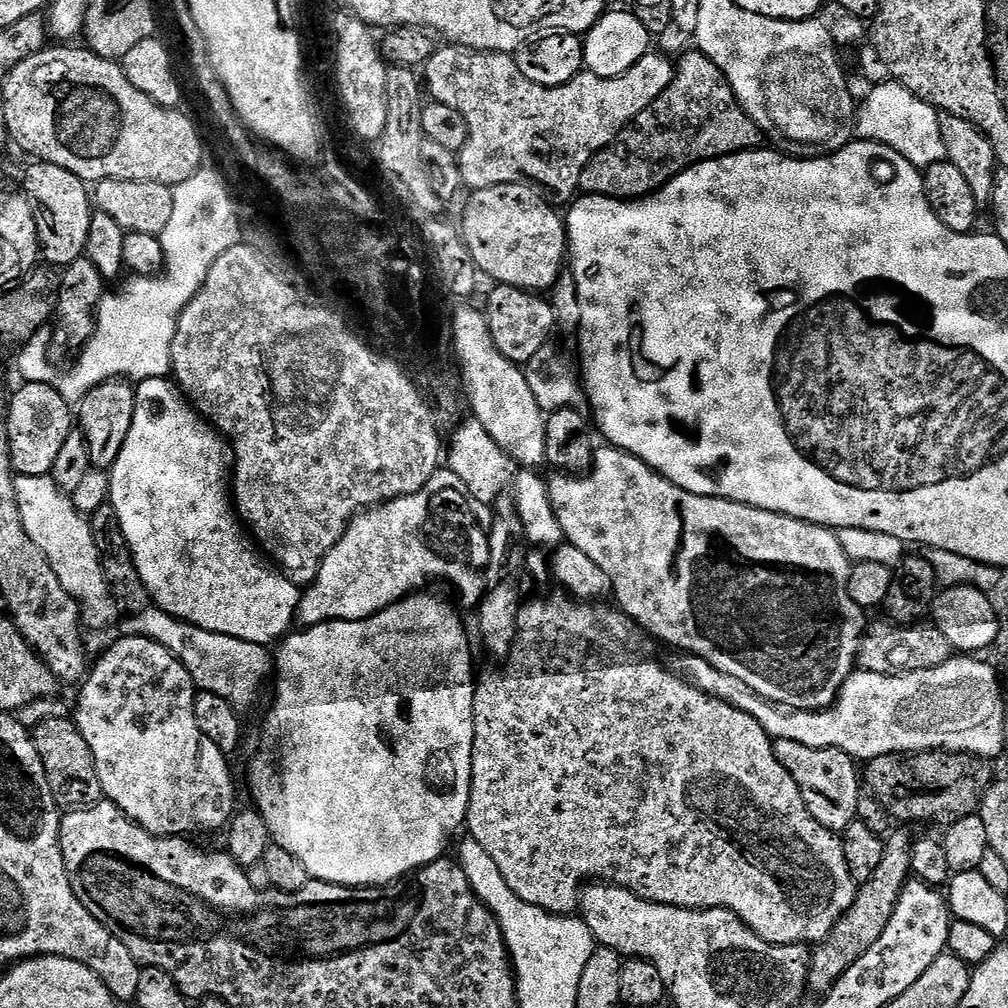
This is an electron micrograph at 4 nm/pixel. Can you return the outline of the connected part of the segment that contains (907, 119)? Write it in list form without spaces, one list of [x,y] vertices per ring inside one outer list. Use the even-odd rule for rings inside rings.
[[[897,82],[875,85],[871,91],[857,109],[855,135],[859,139],[890,146],[890,150],[902,154],[902,158],[921,170],[946,158],[940,129],[941,113],[936,108],[917,99],[906,86]]]

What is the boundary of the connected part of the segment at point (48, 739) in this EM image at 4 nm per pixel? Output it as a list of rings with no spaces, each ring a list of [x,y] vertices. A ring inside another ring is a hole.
[[[64,714],[58,718],[46,718],[46,722],[31,729],[31,734],[34,746],[42,758],[42,766],[46,766],[46,778],[50,782],[56,807],[61,810],[75,810],[99,804],[104,791],[98,782],[94,754],[90,746],[86,746],[86,738],[82,738],[75,719],[68,717],[67,720],[67,715]]]

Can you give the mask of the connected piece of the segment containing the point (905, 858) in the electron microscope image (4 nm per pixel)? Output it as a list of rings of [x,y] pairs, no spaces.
[[[896,832],[884,840],[884,853],[878,870],[866,883],[857,887],[850,910],[846,910],[846,914],[838,918],[827,938],[815,945],[811,953],[808,965],[808,988],[811,991],[820,992],[819,994],[829,992],[839,976],[850,970],[850,966],[854,966],[854,962],[858,962],[858,958],[862,958],[862,954],[866,954],[866,950],[870,950],[870,946],[874,946],[878,938],[882,938],[882,930],[890,926],[890,914],[894,914],[894,906],[898,906],[898,898],[910,880],[913,843],[913,837],[908,837],[904,832]]]

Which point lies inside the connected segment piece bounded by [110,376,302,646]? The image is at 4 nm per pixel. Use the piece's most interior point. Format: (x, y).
(170, 487)

